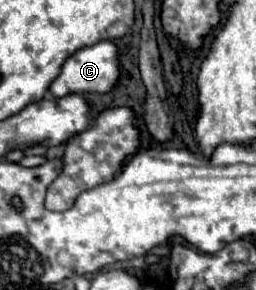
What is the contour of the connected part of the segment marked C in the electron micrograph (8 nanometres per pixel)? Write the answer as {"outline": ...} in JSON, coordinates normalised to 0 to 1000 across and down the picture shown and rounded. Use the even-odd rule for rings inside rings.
{"outline":[[[383,145],[367,159],[320,166],[281,186],[250,228],[234,262],[203,283],[195,317],[211,338],[242,338],[266,324],[422,324],[469,269],[469,207],[461,207],[461,159],[445,145]]]}

